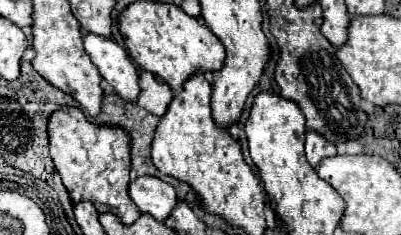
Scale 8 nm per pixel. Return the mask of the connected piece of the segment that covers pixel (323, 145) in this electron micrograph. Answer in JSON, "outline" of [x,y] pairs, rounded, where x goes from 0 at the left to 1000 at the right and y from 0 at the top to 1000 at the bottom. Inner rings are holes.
{"outline":[[[766,557],[761,660],[766,660],[771,702],[776,702],[776,711],[791,711],[791,702],[800,694],[800,677],[840,660],[840,634],[835,634],[830,609],[815,609],[815,591],[805,591],[800,574],[786,574],[786,566]]]}

